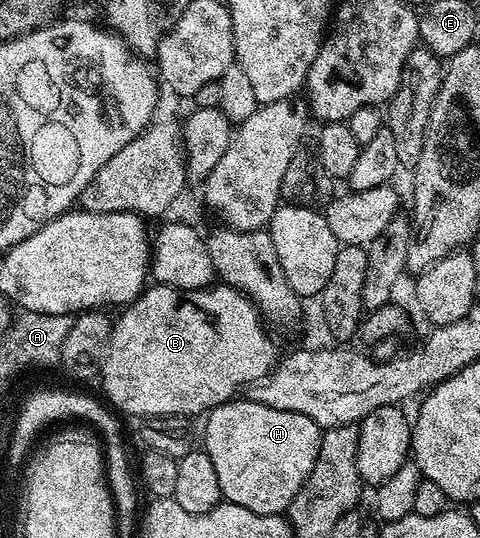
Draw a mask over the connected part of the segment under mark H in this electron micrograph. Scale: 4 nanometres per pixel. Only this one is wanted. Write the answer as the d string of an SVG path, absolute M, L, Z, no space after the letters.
M232 399L206 414L207 426L203 429L202 452L209 455L221 483L223 501L237 503L257 515L286 514L297 491L309 479L317 463L317 451L321 447L323 430L317 422L293 411L277 411L250 399Z

